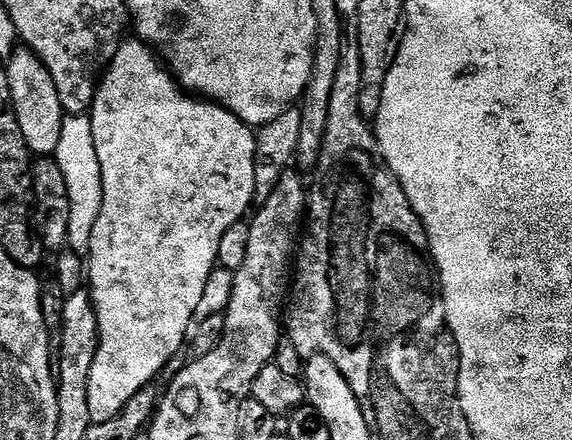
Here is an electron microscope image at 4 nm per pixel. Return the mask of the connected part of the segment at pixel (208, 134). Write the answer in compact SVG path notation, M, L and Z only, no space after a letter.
M143 40L121 41L102 71L96 87L96 95L92 101L90 117L93 126L94 147L101 164L102 204L98 218L94 221L93 236L86 253L86 282L92 295L92 307L98 320L98 352L94 356L94 364L90 368L88 381L88 403L90 404L90 420L93 424L105 422L122 412L128 401L145 389L156 378L156 373L179 352L185 349L186 339L190 334L198 308L198 300L202 300L202 292L206 288L206 280L217 269L218 243L230 224L241 221L245 217L248 205L256 198L256 134L253 127L247 126L238 116L234 116L225 106L217 102L201 100L191 93L185 92L180 83L172 76L163 61L156 59L157 51Z

